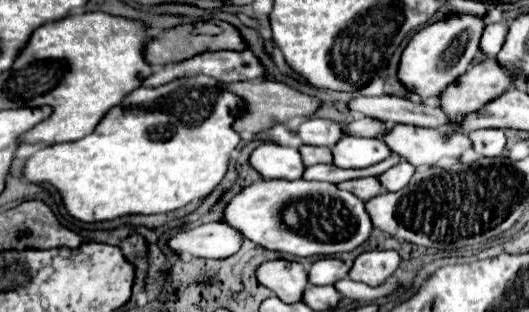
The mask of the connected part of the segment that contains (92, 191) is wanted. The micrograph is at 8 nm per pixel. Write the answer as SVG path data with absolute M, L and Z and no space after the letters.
M187 76L187 80L173 80L171 84L161 84L159 88L137 88L135 92L131 92L123 104L115 106L113 110L109 110L105 114L105 118L99 122L99 126L95 128L93 134L77 140L77 142L63 142L63 144L53 144L49 148L39 150L37 154L33 154L27 164L25 164L25 178L29 182L49 182L53 184L61 198L63 204L67 208L67 212L83 222L103 222L103 220L111 220L111 218L119 218L125 214L161 214L161 212L173 212L177 208L187 206L193 200L201 200L205 196L209 196L225 178L227 168L229 168L229 158L231 152L237 148L237 144L241 142L239 132L235 132L233 122L235 122L235 112L243 110L243 98L235 96L233 92L229 92L227 84L213 80L213 76Z

